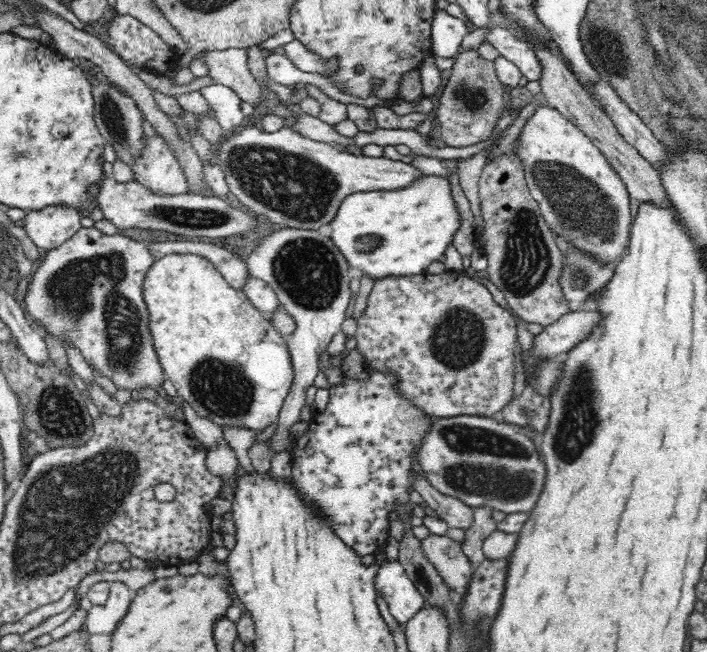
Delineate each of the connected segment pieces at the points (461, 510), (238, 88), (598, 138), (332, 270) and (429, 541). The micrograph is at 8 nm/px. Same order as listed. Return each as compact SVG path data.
M420 470L414 472L414 487L424 498L437 517L448 523L450 528L462 528L465 532L470 528L474 520L472 507L464 504L461 500L442 494L434 488Z
M245 48L206 51L206 61L210 65L210 78L218 84L226 85L248 104L256 109L264 106L266 90L250 72Z
M532 46L532 48L536 51L536 57L542 61L542 78L538 81L542 90L541 98L545 104L560 112L566 120L577 126L580 132L583 132L592 141L592 144L603 152L608 162L620 175L632 198L665 205L667 202L665 202L665 195L657 172L653 170L648 160L624 140L610 117L593 100L578 78L569 71L562 54L557 54L557 50L553 48L541 48L541 46Z
M285 227L272 232L260 240L245 262L250 276L272 287L280 305L293 317L295 324L295 331L284 336L294 378L279 412L278 427L269 440L273 455L292 452L294 444L290 444L290 428L299 420L306 402L306 390L320 371L322 354L326 354L334 336L342 331L346 312L351 312L354 298L350 283L355 274L333 239L322 236L318 230Z
M430 534L421 541L421 549L424 558L435 568L447 587L454 590L456 594L462 594L460 598L464 598L464 594L468 592L468 586L472 582L475 567L470 557L464 554L462 545L459 542L450 540L446 535Z

